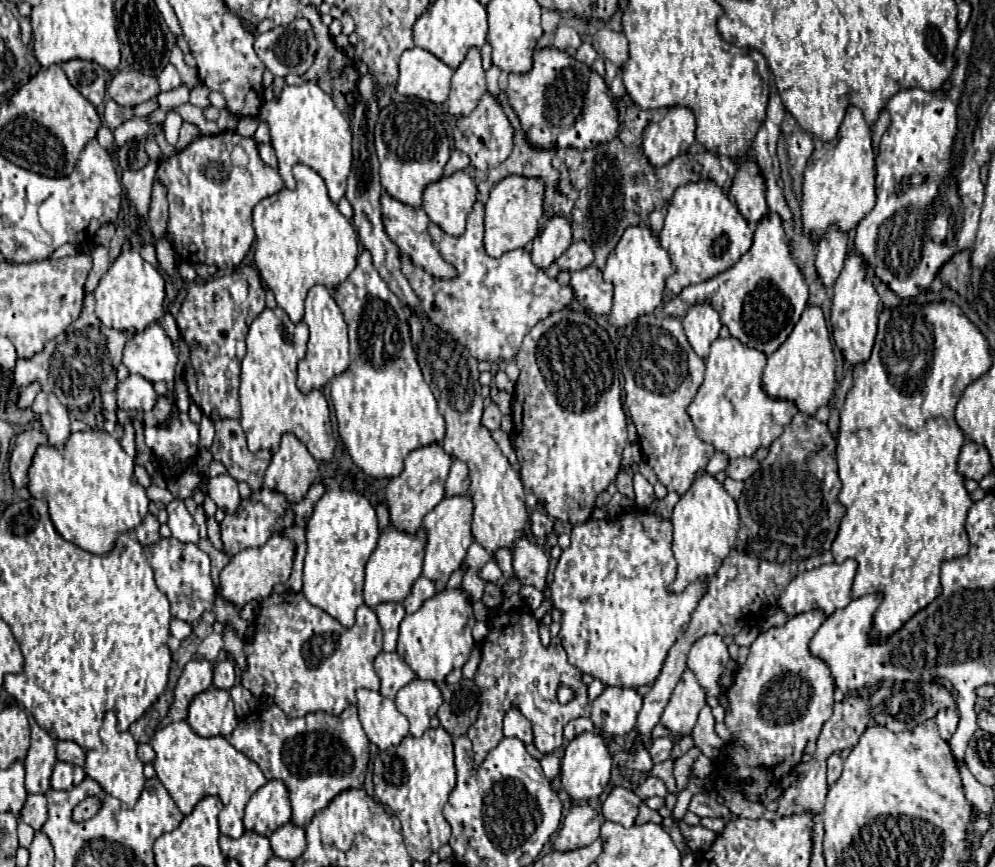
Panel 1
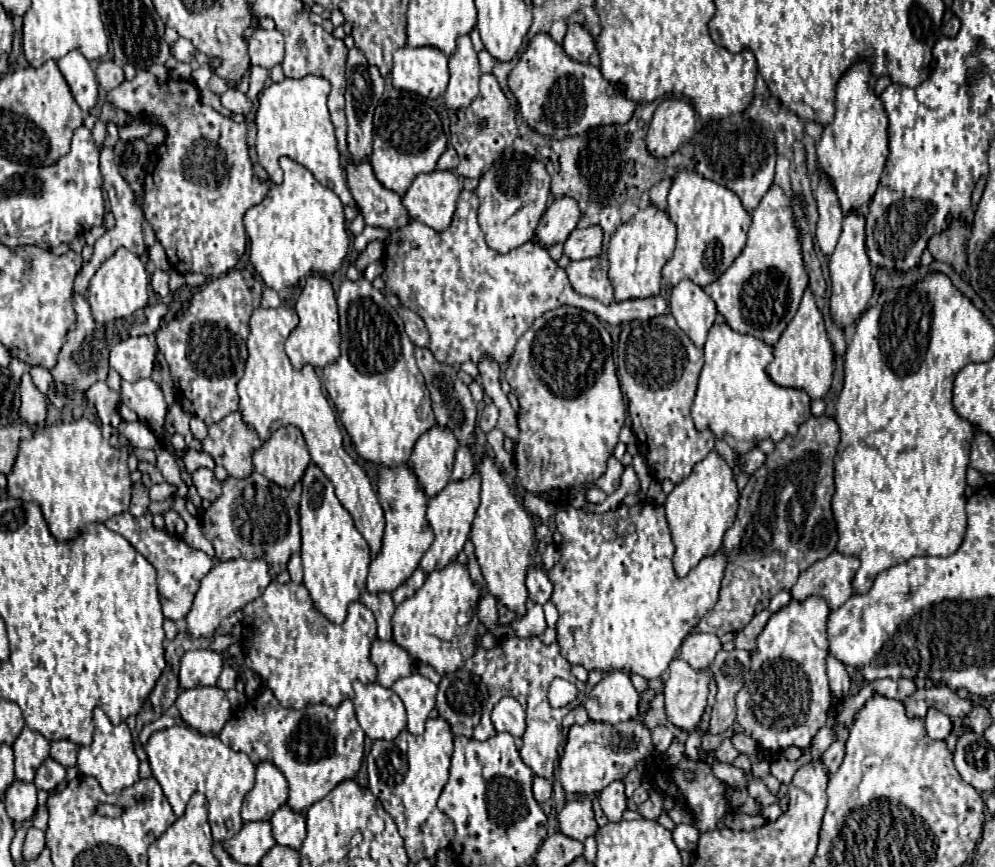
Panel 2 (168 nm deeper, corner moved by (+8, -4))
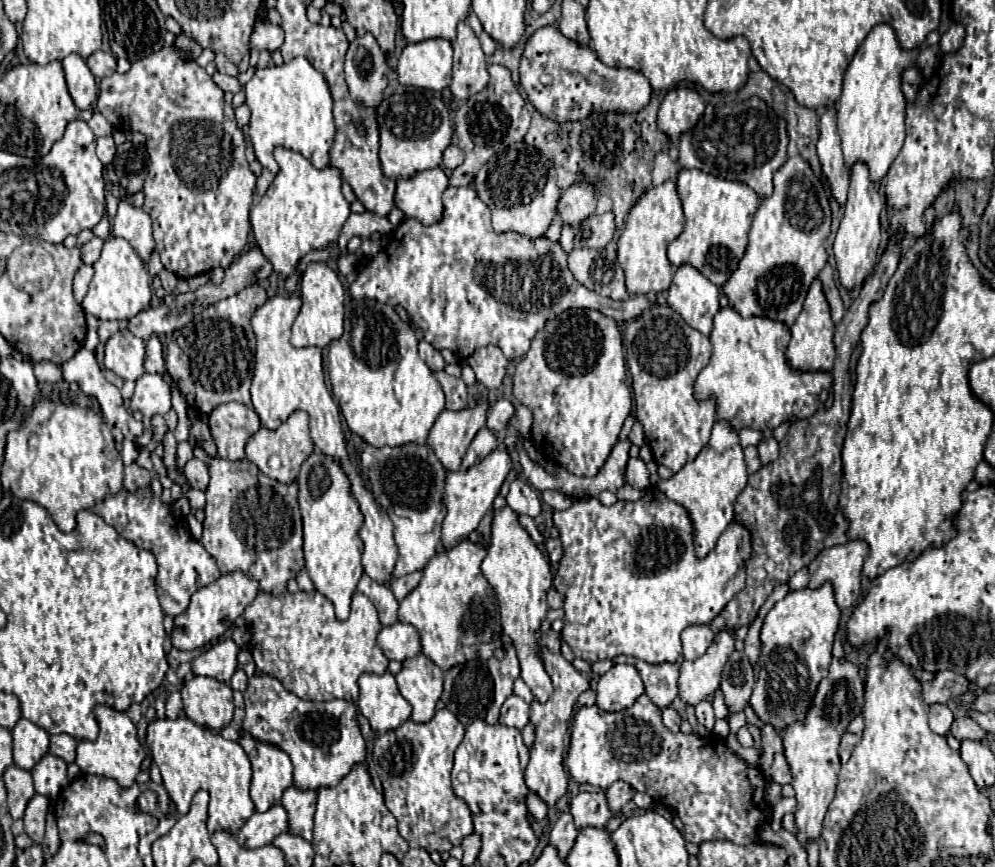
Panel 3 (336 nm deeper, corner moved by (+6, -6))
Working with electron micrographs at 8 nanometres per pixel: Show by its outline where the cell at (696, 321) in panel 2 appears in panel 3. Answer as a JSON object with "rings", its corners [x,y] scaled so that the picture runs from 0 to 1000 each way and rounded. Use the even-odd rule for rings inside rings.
{"rings":[[[685,304],[675,321],[671,353],[677,355],[689,374],[712,385],[716,381],[716,367],[724,355],[722,341],[724,332],[720,328],[706,318],[697,307]]]}

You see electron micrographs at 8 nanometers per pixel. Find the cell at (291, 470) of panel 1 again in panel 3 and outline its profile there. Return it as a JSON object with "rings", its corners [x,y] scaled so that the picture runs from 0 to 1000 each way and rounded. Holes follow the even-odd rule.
{"rings":[[[299,473],[293,475],[291,482],[287,487],[283,487],[277,496],[269,496],[269,494],[261,494],[255,503],[251,503],[249,512],[247,512],[247,528],[251,533],[255,533],[267,549],[283,556],[283,558],[291,558],[299,551],[299,542],[304,537],[304,533],[316,521],[316,510],[312,505],[312,496],[310,496],[310,478]]]}

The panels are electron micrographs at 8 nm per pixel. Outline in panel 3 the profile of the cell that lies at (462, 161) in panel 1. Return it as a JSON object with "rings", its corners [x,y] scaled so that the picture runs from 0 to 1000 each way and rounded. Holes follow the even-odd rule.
{"rings":[[[452,166],[448,173],[446,173],[446,191],[448,194],[458,194],[458,191],[462,191],[464,189],[464,185],[466,185],[466,175],[458,168],[458,166]]]}

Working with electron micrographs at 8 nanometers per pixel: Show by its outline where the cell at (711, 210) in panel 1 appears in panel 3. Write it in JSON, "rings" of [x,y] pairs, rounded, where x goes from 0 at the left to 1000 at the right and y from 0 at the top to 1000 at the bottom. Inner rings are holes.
{"rings":[[[685,194],[679,212],[687,238],[689,261],[685,270],[677,279],[673,279],[671,298],[675,307],[693,304],[702,309],[714,325],[726,330],[742,309],[742,302],[748,295],[752,281],[752,265],[764,235],[764,226],[752,212],[724,208],[706,196]]]}

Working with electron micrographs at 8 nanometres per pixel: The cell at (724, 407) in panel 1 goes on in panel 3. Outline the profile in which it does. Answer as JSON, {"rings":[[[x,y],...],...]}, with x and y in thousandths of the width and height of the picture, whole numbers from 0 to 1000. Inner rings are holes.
{"rings":[[[736,353],[724,355],[718,364],[718,381],[714,383],[714,394],[718,399],[716,413],[710,424],[704,427],[699,436],[699,459],[710,461],[714,457],[720,459],[720,475],[724,482],[730,482],[738,489],[738,494],[758,494],[758,496],[770,496],[770,494],[782,494],[786,487],[790,487],[796,478],[802,482],[812,482],[822,473],[822,457],[830,445],[836,445],[836,431],[834,429],[806,429],[798,427],[790,415],[790,399],[794,394],[794,381],[790,374],[782,374],[782,369],[770,369],[768,364],[754,364],[746,367],[742,360],[738,360]]]}

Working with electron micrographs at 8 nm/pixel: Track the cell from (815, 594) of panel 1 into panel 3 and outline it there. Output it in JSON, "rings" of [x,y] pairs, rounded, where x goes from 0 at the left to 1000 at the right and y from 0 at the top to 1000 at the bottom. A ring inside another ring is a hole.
{"rings":[[[852,623],[850,627],[830,632],[830,637],[824,637],[812,653],[812,678],[822,678],[834,669],[840,681],[840,697],[844,701],[856,701],[864,687],[866,651],[872,637],[868,623]]]}

